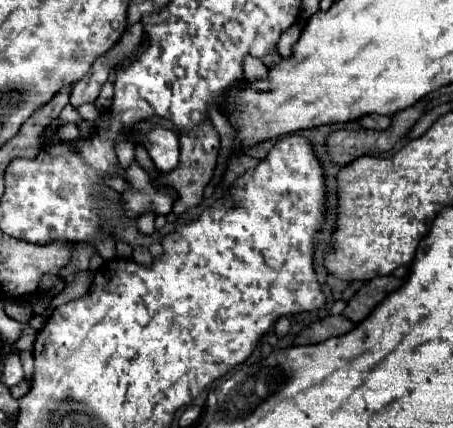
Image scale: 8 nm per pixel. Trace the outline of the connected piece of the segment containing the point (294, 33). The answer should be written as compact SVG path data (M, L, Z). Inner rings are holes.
M293 24L291 28L287 28L287 32L283 32L283 36L279 38L279 54L283 58L289 58L291 56L291 46L299 40L301 36L301 24Z

